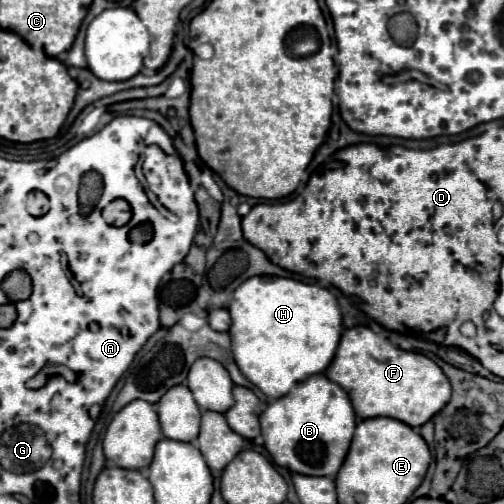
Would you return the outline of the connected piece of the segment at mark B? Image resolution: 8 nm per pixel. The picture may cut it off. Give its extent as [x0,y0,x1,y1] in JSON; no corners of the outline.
[260,373,356,477]

